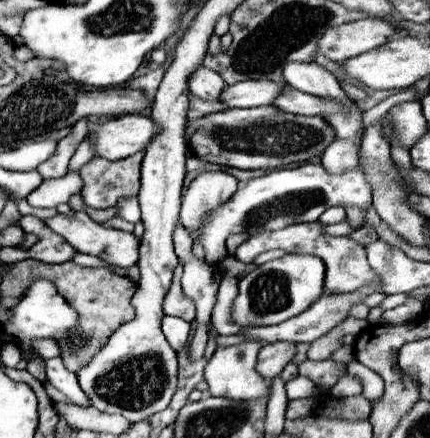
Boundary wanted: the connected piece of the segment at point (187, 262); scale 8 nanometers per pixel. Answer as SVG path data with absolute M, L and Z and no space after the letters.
M177 225L175 233L173 233L173 243L175 243L175 253L179 257L179 261L183 263L183 279L181 279L181 287L183 287L183 293L185 297L189 297L195 307L197 307L197 317L195 317L195 323L197 323L197 331L193 335L193 341L191 341L191 347L189 347L189 357L191 359L199 359L203 353L205 353L205 343L207 343L207 329L209 329L209 319L211 319L211 309L217 301L217 289L219 289L219 283L221 283L221 271L219 267L207 263L205 259L197 259L193 253L191 253L191 247L193 247L193 239L191 235L181 227Z

